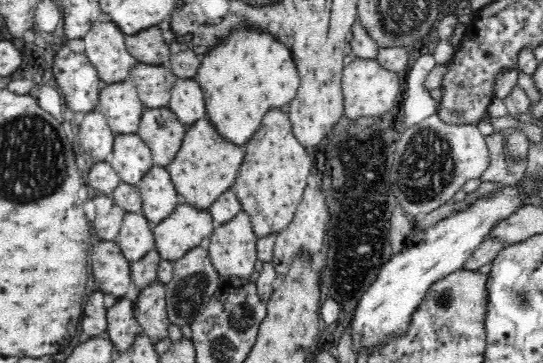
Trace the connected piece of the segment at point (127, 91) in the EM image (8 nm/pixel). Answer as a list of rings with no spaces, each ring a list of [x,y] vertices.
[[[130,79],[114,84],[103,85],[98,105],[95,108],[106,118],[108,125],[115,134],[137,133],[144,105],[139,98],[136,86]]]

